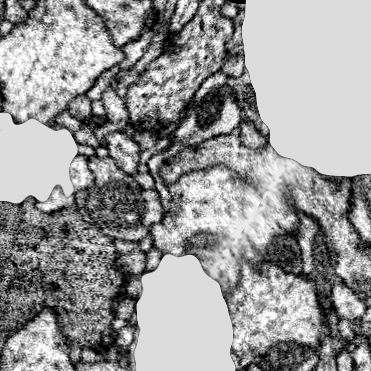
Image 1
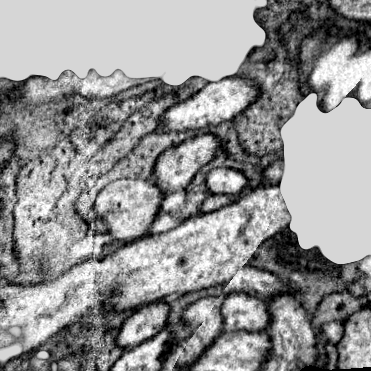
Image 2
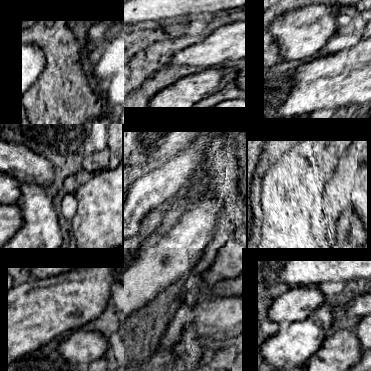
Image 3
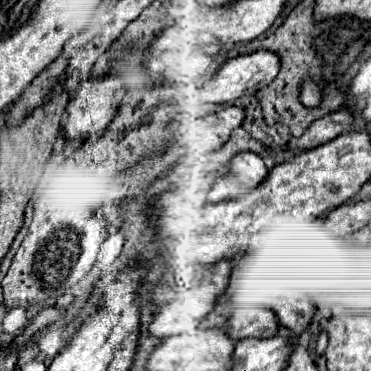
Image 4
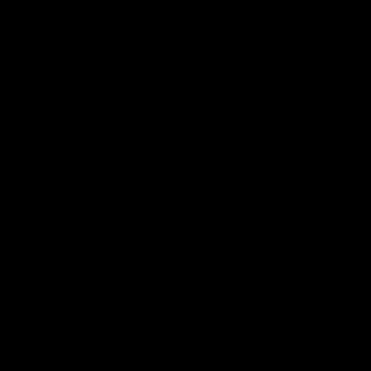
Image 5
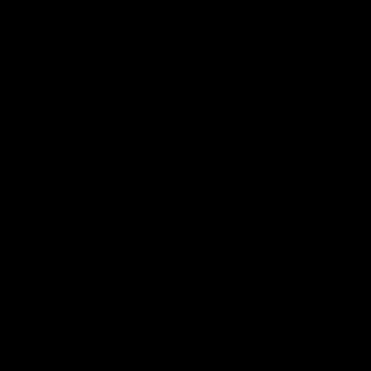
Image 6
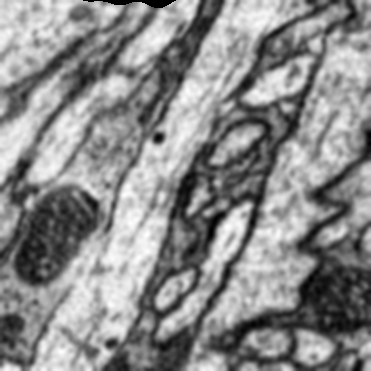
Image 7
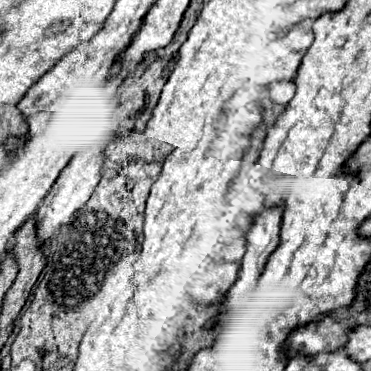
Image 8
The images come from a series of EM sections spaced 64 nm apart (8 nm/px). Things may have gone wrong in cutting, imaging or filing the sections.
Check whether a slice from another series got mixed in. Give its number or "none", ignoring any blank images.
1

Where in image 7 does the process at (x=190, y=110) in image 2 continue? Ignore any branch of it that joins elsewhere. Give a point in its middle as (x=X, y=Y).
(x=291, y=79)

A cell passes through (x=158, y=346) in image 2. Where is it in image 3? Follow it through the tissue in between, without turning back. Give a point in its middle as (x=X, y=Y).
(x=297, y=342)

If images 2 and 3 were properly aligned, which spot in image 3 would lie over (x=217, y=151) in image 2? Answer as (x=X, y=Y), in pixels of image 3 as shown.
(x=222, y=85)

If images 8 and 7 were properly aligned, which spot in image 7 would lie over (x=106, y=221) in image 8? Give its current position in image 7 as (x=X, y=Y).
(x=76, y=200)

